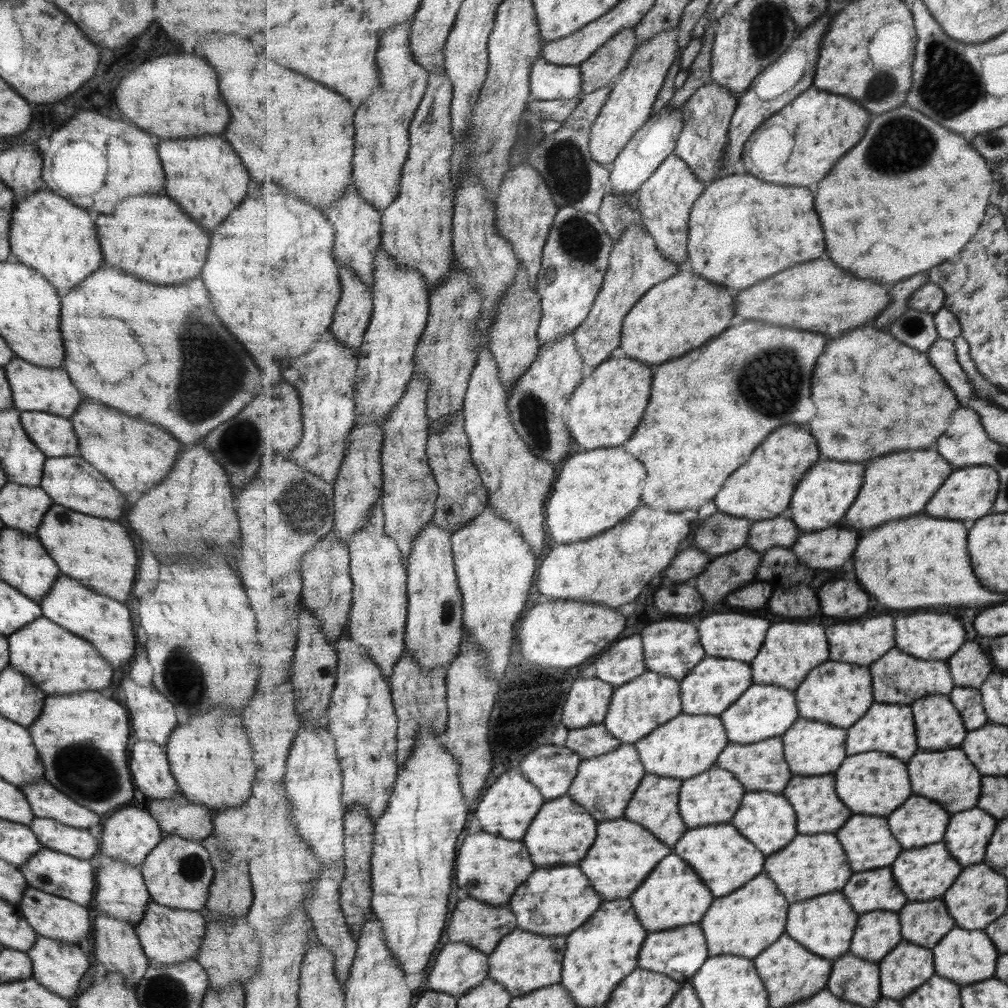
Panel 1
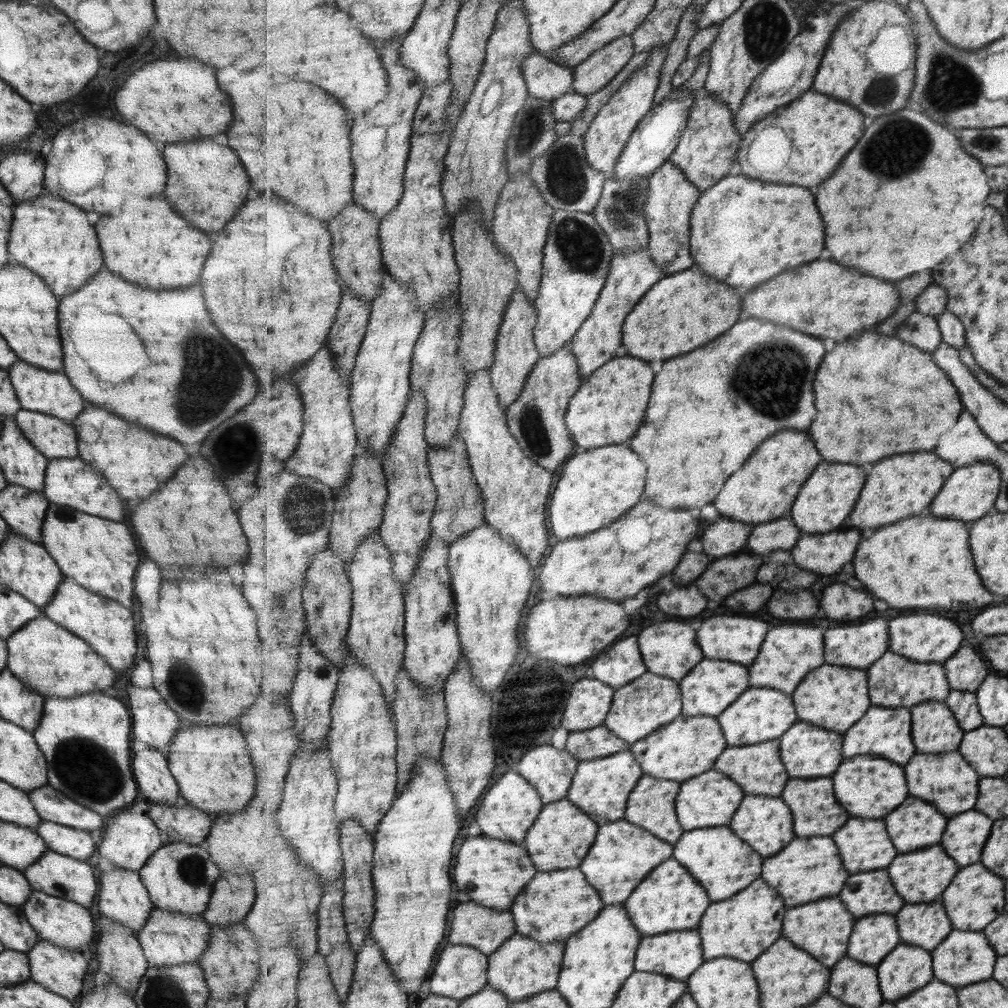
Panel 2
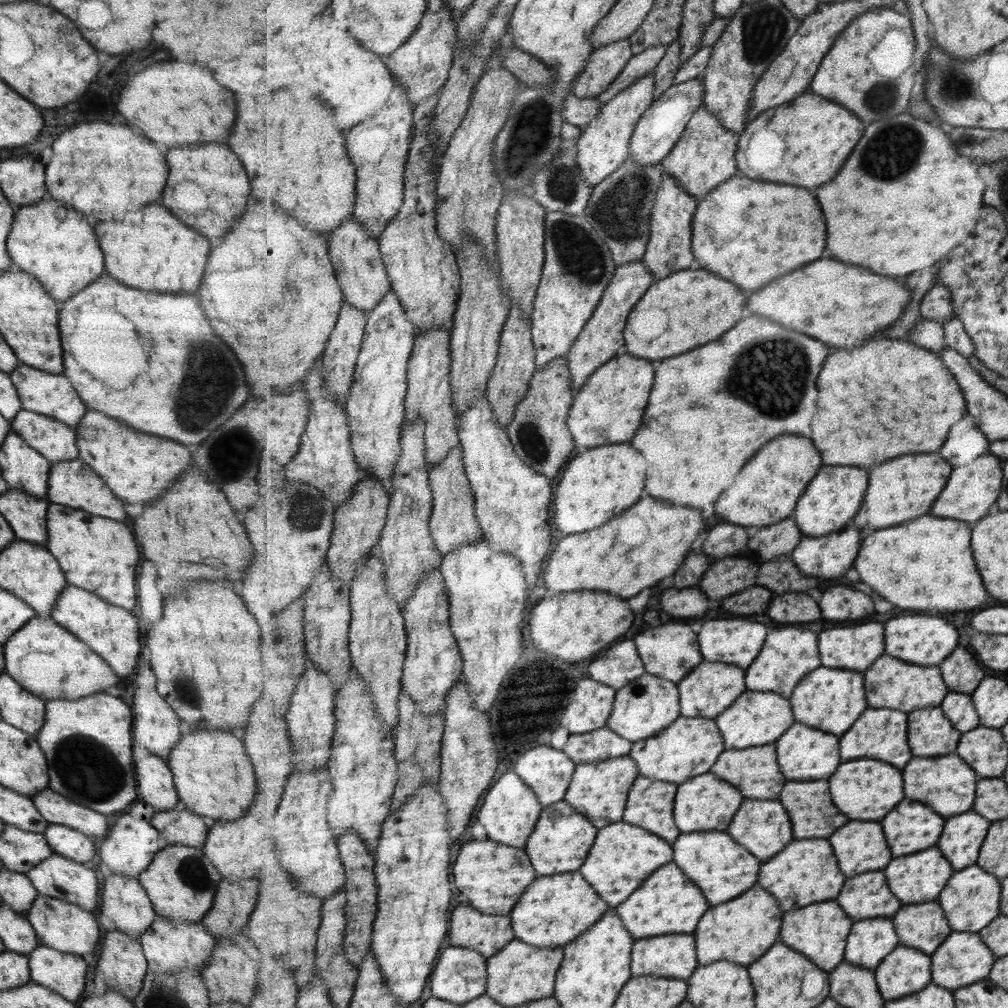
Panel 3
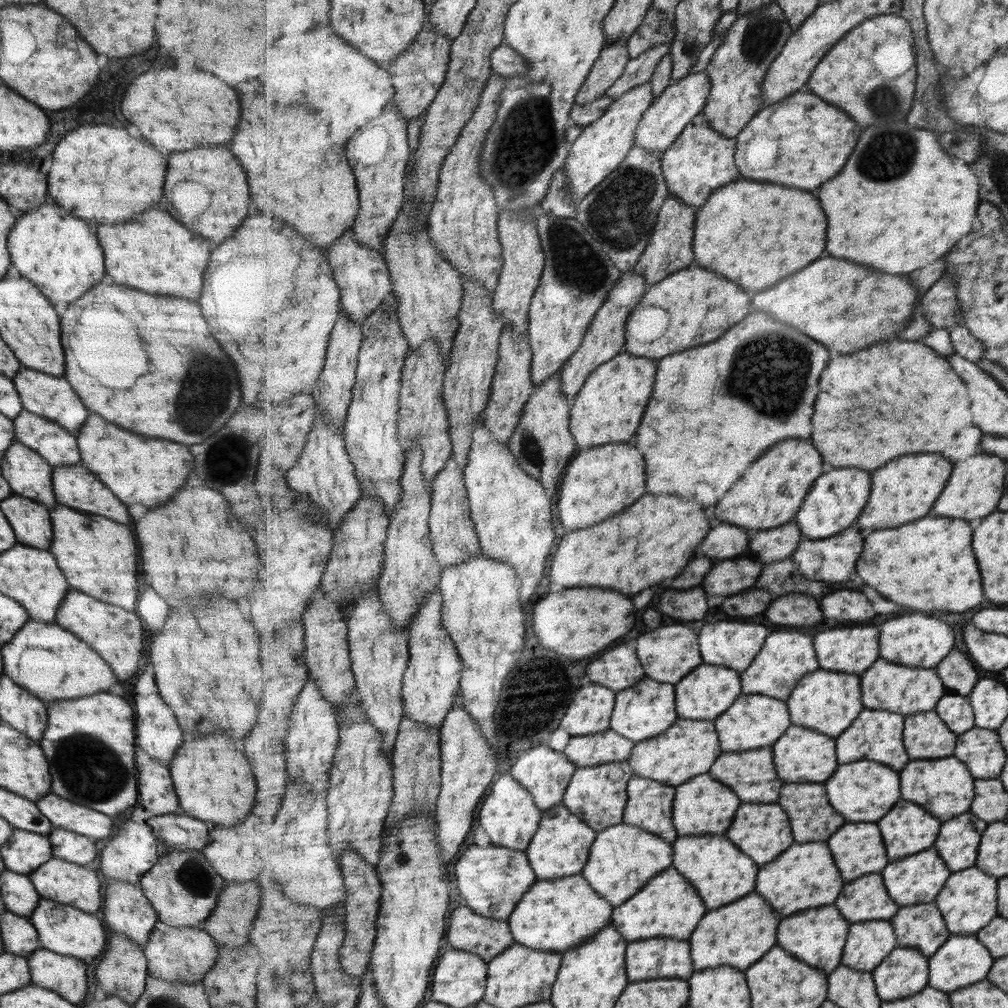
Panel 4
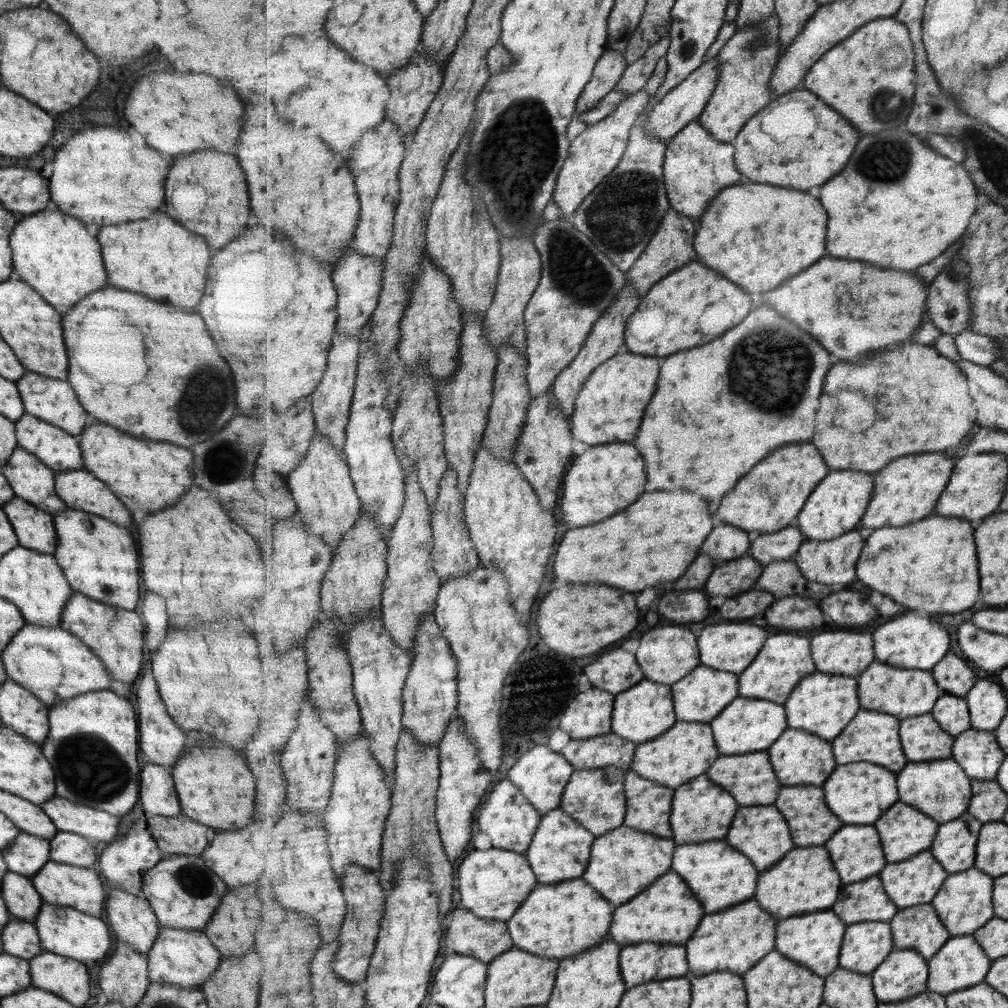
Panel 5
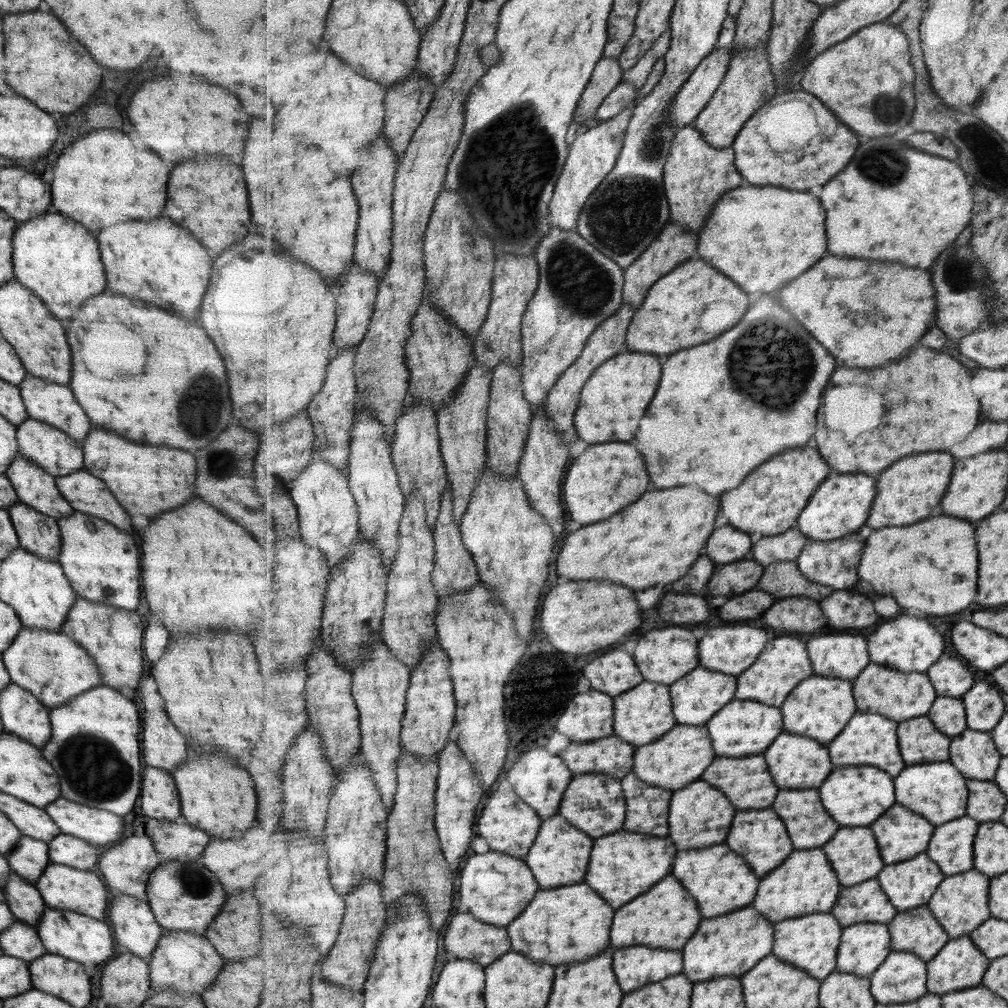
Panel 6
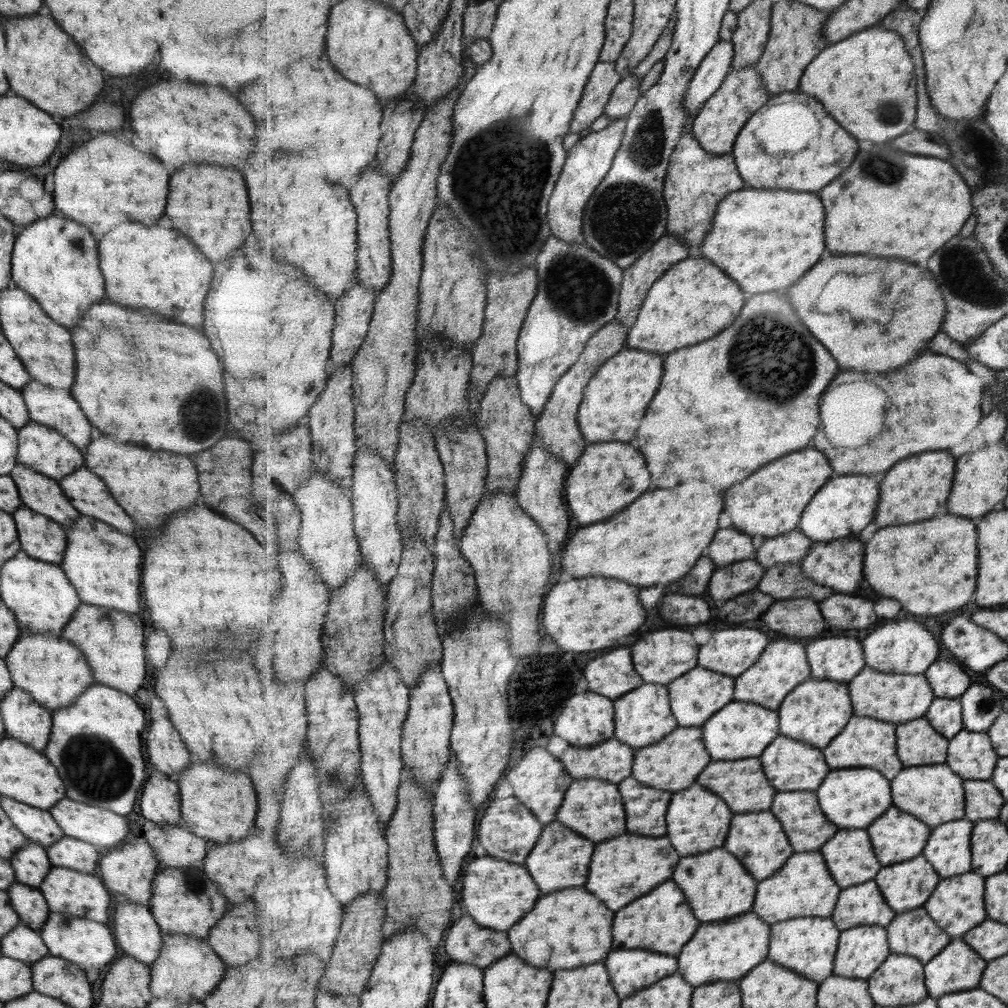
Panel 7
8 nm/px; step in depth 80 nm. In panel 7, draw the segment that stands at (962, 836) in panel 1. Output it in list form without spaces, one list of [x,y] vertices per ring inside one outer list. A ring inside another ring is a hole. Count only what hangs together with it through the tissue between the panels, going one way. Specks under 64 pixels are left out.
[[[959,820],[959,822],[949,822],[945,826],[939,826],[933,830],[933,838],[929,838],[929,846],[925,848],[925,856],[933,866],[937,866],[937,872],[941,878],[951,878],[959,874],[966,874],[972,871],[971,854],[971,832],[973,832],[973,822],[969,820]]]

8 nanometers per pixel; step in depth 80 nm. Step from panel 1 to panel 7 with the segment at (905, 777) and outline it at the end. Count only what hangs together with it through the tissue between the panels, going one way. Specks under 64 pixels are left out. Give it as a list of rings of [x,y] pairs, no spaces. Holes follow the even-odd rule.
[[[869,768],[833,770],[829,778],[825,778],[817,794],[821,798],[821,808],[825,810],[825,814],[829,814],[829,820],[841,828],[867,828],[887,808],[893,806],[891,782],[879,770],[869,770]],[[861,780],[863,780],[863,786],[861,786]]]

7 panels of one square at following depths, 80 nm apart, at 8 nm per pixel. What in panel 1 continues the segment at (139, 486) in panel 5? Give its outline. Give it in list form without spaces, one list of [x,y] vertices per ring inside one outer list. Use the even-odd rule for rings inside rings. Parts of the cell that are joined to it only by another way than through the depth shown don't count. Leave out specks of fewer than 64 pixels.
[[[83,400],[69,420],[74,435],[79,438],[79,456],[105,478],[109,478],[109,482],[120,493],[130,492],[137,482],[143,485],[135,489],[142,492],[161,482],[179,454],[179,442],[161,428],[137,422],[113,408],[89,404],[89,400]]]

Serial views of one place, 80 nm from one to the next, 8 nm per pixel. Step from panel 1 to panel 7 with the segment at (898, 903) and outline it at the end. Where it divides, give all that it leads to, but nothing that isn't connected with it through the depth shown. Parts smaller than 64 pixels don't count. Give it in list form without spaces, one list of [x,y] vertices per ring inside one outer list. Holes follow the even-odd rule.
[[[865,882],[841,892],[833,920],[842,931],[871,924],[889,926],[898,913],[883,898],[877,882]]]

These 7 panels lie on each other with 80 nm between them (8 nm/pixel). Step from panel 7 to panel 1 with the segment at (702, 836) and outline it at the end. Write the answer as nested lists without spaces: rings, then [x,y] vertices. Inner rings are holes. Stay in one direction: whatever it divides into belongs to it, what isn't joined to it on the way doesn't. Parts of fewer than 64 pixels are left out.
[[[717,766],[697,778],[685,779],[683,782],[685,786],[681,790],[681,816],[685,818],[685,822],[689,822],[689,828],[731,822],[747,792],[744,784],[741,784],[729,770],[723,770]]]

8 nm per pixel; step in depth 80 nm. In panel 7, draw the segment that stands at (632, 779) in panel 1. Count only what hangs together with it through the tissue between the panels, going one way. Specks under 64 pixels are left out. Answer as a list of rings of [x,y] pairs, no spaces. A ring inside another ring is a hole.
[[[582,778],[574,780],[566,793],[565,800],[559,809],[557,819],[565,822],[565,826],[573,826],[585,838],[593,838],[593,842],[603,842],[607,838],[615,838],[626,834],[624,795],[617,783],[605,782],[599,778]]]

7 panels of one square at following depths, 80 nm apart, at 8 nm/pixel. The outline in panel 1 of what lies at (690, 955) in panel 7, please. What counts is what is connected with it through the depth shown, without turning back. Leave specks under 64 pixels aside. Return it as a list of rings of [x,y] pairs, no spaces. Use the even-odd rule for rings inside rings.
[[[765,872],[753,878],[753,882],[745,884],[735,894],[717,898],[701,922],[701,926],[705,926],[705,938],[708,939],[709,957],[733,954],[754,960],[775,944],[781,934],[786,933],[787,910],[787,898]]]

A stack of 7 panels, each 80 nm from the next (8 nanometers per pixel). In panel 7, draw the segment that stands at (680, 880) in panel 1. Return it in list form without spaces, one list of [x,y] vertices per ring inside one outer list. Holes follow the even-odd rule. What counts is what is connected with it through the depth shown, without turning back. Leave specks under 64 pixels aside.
[[[673,882],[661,884],[653,894],[639,898],[625,906],[625,910],[617,912],[615,926],[613,926],[613,951],[639,949],[652,951],[668,956],[679,956],[685,944],[695,936],[699,928],[699,920],[695,918],[683,890]]]

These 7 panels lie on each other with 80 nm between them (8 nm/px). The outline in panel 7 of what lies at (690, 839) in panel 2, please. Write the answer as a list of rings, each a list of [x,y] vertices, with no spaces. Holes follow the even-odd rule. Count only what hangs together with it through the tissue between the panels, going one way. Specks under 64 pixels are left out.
[[[725,848],[681,858],[673,880],[681,886],[681,890],[685,890],[685,894],[689,894],[689,902],[693,902],[693,910],[697,910],[697,918],[701,918],[701,922],[727,921],[749,912],[755,904],[759,884]]]

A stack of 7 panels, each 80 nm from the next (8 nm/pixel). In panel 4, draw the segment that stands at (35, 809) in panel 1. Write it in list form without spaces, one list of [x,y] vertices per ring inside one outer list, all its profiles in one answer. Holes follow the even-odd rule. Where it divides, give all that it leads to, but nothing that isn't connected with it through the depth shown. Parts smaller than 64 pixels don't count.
[[[51,792],[37,800],[35,804],[41,811],[41,815],[45,816],[55,828],[75,832],[90,840],[103,838],[106,841],[109,839],[109,834],[115,832],[111,820],[105,814],[84,806],[75,806],[64,798],[57,798]]]

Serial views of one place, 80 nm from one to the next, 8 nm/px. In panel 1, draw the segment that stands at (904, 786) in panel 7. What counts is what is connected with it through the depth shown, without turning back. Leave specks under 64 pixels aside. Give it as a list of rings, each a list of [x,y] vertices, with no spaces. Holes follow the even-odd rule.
[[[919,748],[908,762],[909,774],[913,774],[913,792],[925,798],[941,802],[949,812],[963,812],[978,806],[982,790],[983,774],[973,764],[972,759],[961,748],[931,751]]]

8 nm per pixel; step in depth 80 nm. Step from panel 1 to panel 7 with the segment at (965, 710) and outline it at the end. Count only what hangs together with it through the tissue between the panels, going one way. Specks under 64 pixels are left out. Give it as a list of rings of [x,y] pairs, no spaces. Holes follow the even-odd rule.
[[[936,697],[924,717],[949,740],[964,729],[964,711],[959,699]]]

